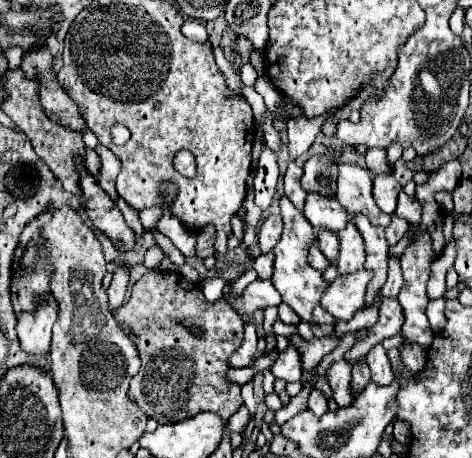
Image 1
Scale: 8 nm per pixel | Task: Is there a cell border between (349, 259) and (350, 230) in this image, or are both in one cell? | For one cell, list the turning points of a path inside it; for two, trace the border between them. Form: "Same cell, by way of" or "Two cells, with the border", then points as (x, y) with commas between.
Same cell, by way of (348, 245)

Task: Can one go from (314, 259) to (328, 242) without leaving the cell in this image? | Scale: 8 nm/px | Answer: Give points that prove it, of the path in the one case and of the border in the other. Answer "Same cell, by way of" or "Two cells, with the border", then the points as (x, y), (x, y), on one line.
Two cells, with the border (315, 242), (317, 242), (320, 251), (322, 251), (322, 253), (333, 263)

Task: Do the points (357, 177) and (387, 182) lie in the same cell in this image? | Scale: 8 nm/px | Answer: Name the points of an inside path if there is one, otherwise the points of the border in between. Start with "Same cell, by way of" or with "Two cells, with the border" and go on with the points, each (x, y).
Two cells, with the border (373, 176), (374, 189), (372, 189), (372, 195), (374, 195), (374, 201), (384, 213), (391, 216)

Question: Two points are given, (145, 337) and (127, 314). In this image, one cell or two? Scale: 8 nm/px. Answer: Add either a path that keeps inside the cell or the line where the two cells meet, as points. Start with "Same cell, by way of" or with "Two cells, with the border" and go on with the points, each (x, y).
Same cell, by way of (137, 327)

